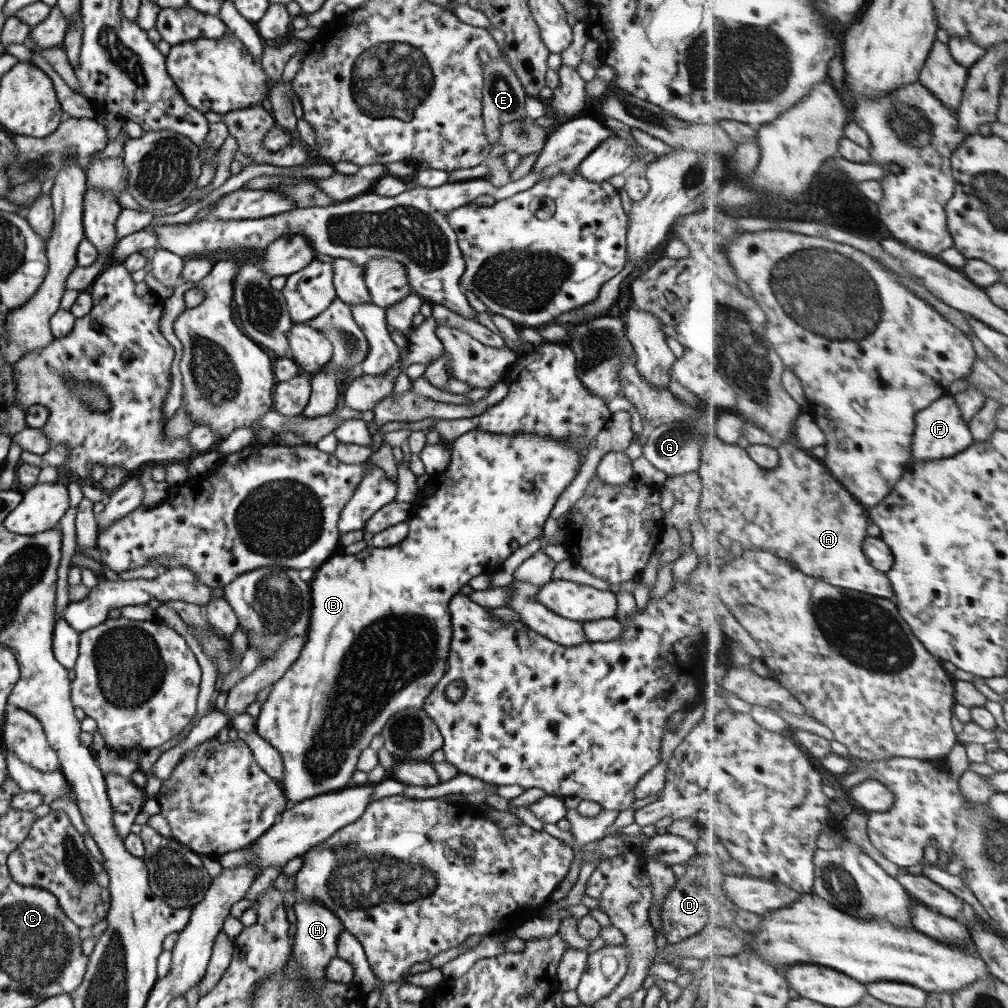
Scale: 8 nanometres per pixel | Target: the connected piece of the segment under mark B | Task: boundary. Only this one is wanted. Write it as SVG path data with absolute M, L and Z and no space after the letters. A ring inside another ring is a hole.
M479 428L473 429L454 439L451 449L451 459L444 473L442 490L438 486L416 506L416 514L408 520L408 536L400 544L390 547L366 547L362 552L352 555L334 554L327 562L316 569L313 579L309 582L311 590L311 616L307 631L307 639L300 651L299 657L292 663L274 683L274 687L262 704L261 711L256 718L254 732L267 740L281 754L284 763L283 780L279 784L287 798L287 808L302 802L307 798L337 791L352 785L352 774L356 772L358 758L364 748L370 746L370 741L376 734L381 734L386 721L398 711L408 708L422 709L424 701L438 685L447 668L449 646L452 638L452 615L449 603L460 593L463 586L469 584L472 578L484 574L488 567L503 564L510 555L521 546L543 534L546 519L551 516L558 497L578 474L579 466L584 460L581 454L581 444L577 440L561 440L561 438L547 438L536 434L494 434Z

